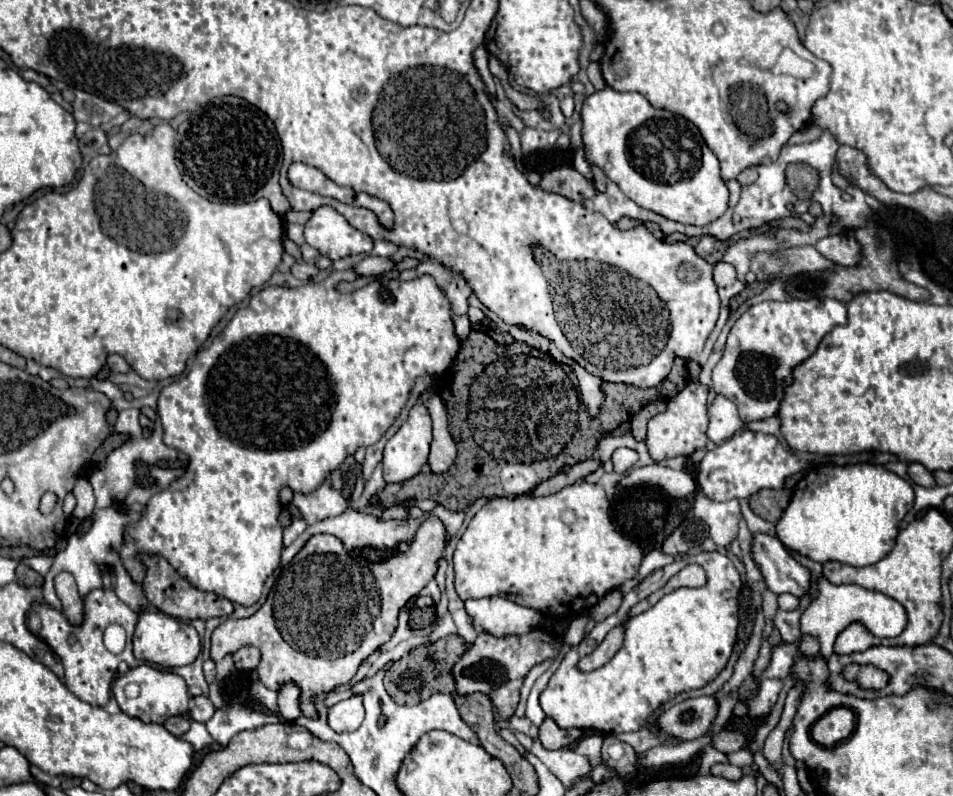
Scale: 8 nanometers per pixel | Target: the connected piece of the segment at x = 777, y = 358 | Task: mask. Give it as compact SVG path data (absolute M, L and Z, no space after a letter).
M832 298L788 299L750 306L728 334L722 360L712 372L716 394L732 400L746 422L774 416L784 396L784 380L792 368L816 352L820 340L834 328L846 324L846 304Z

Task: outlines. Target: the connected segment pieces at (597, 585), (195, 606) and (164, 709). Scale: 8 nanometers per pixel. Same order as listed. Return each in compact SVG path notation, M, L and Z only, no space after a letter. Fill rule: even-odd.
M576 482L544 498L496 498L476 512L454 552L456 592L462 600L506 596L520 606L544 614L577 616L604 594L634 578L642 562L642 550L630 538L618 534L608 516L610 502L598 484Z
M144 556L142 559L148 561L148 574L146 580L142 582L146 600L150 604L154 604L160 612L168 614L168 616L176 616L182 620L194 620L194 618L214 618L214 616L230 616L234 610L234 604L226 598L220 598L214 592L202 592L198 588L194 588L186 578L182 578L164 558L160 556Z
M140 664L136 668L130 668L124 674L118 674L112 680L112 696L116 698L118 706L128 714L128 716L136 716L140 720L148 720L148 722L158 722L162 724L168 716L178 716L178 714L186 714L188 706L190 706L190 694L188 694L188 686L184 682L182 676L168 672L168 670L158 670L152 668L148 664ZM128 684L138 684L140 686L140 694L136 698L128 698L124 688Z

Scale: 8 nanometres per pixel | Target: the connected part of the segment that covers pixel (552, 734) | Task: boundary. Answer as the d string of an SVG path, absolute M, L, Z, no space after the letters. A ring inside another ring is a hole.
M546 718L542 722L542 726L540 726L540 742L548 750L558 750L558 748L570 746L570 744L578 742L580 738L582 738L582 730L580 728L562 730L552 718Z

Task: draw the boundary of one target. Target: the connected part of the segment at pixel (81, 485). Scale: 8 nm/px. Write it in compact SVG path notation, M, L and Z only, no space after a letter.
M80 478L74 486L74 496L76 496L76 508L72 512L74 518L84 520L94 512L94 494L92 494L92 486L86 478Z

